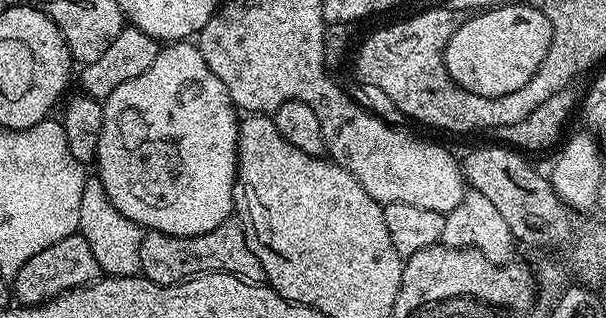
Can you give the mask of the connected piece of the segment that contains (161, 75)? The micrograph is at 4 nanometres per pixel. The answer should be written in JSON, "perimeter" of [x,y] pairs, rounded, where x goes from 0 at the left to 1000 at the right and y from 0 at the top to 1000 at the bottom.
{"perimeter":[[[315,126],[294,129],[272,138],[264,157],[261,186],[254,186],[254,198],[248,198],[248,211],[241,211],[241,223],[234,223],[228,248],[215,248],[215,261],[201,261],[201,274],[195,274],[195,286],[183,292],[172,318],[172,384],[168,387],[168,425],[162,437],[162,487],[155,509],[155,531],[165,560],[168,588],[175,588],[175,613],[182,613],[182,638],[188,638],[188,651],[195,651],[195,664],[201,664],[208,689],[254,733],[272,733],[282,745],[325,745],[353,726],[353,714],[360,714],[368,695],[384,679],[383,616],[389,585],[389,453],[394,443],[393,355],[373,274],[366,274],[366,248],[360,248],[360,236],[353,236],[353,223],[340,211],[340,186],[333,186],[328,138]]]}

